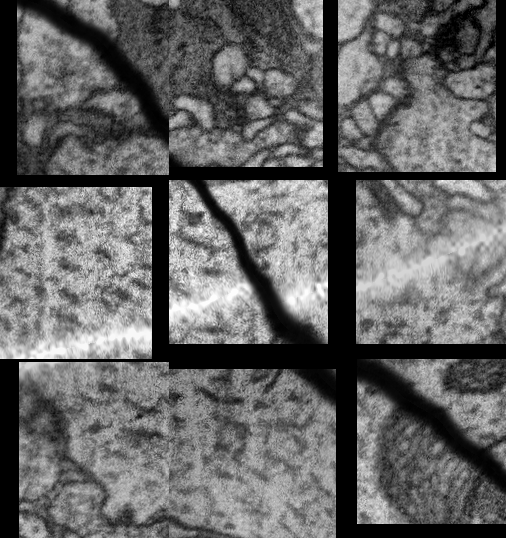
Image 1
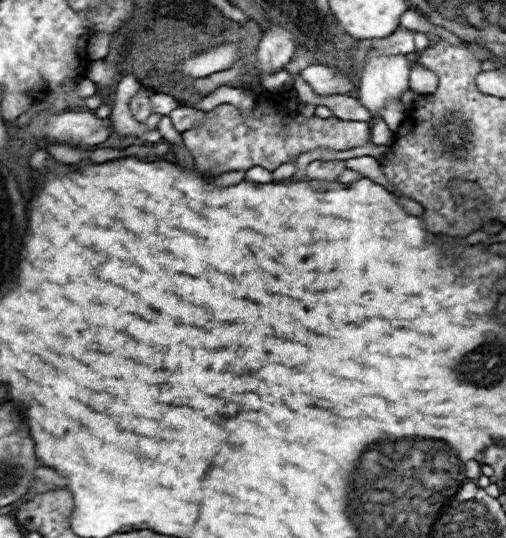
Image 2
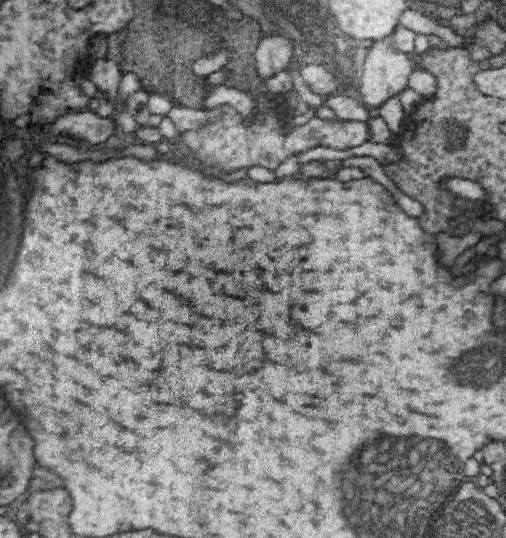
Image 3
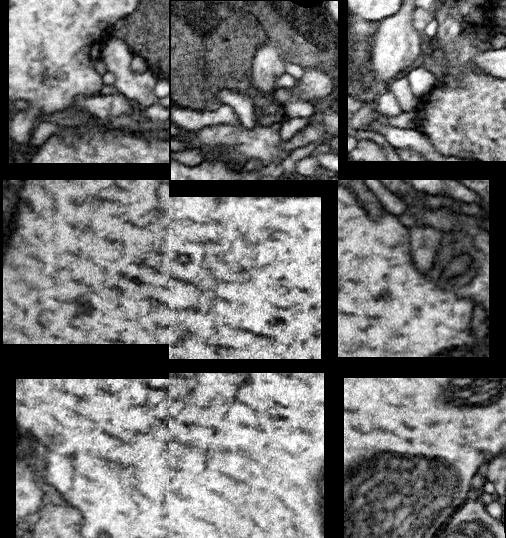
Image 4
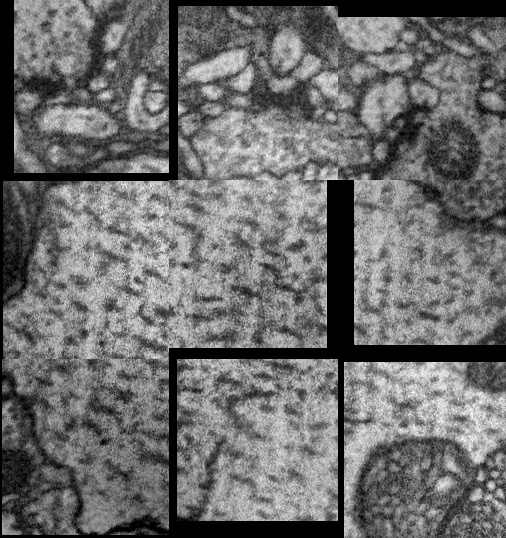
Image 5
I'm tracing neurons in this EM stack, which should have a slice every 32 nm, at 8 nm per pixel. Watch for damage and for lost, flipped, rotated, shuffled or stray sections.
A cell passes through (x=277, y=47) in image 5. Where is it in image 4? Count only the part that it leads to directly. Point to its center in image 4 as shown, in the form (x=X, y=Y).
(x=268, y=67)

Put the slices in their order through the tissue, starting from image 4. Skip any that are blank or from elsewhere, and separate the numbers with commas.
4, 1, 3, 2, 5

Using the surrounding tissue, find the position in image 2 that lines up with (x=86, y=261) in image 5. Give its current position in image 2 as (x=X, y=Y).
(x=83, y=260)

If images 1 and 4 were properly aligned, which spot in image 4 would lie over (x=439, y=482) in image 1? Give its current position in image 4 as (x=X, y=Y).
(x=400, y=535)

